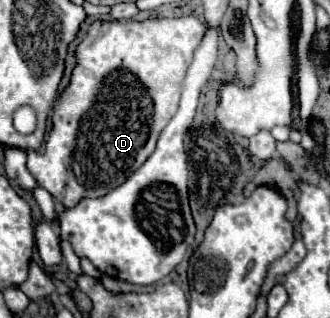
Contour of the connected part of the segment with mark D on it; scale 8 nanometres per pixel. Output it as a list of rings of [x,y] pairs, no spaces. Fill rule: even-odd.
[[[196,17],[144,19],[144,21],[94,21],[76,47],[76,65],[68,87],[56,99],[52,131],[42,155],[28,155],[34,179],[66,209],[84,197],[102,197],[122,185],[154,151],[160,131],[178,109],[180,87],[194,49],[202,39],[202,21]]]

